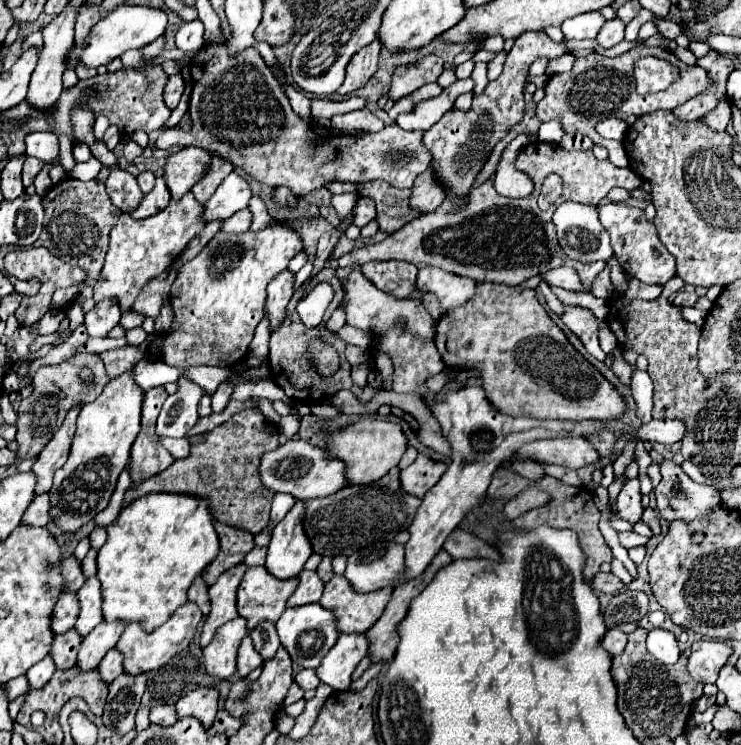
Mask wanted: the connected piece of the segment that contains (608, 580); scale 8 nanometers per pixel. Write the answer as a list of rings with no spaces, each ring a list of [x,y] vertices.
[[[598,573],[594,579],[592,579],[592,587],[596,589],[596,591],[600,591],[600,593],[616,593],[616,591],[620,591],[622,587],[624,587],[624,583],[618,579],[618,577],[614,577],[612,573]]]

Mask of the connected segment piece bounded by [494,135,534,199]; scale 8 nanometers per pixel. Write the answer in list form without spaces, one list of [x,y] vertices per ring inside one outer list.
[[[518,135],[506,149],[502,155],[502,161],[498,165],[496,171],[496,181],[494,187],[500,195],[508,198],[523,198],[530,195],[534,190],[534,183],[526,175],[520,173],[518,169],[514,169],[514,159],[520,153],[520,149],[524,149],[528,145],[526,135]]]

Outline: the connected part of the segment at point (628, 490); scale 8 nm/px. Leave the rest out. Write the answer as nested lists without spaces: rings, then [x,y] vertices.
[[[630,479],[624,483],[622,491],[618,493],[616,499],[616,507],[618,507],[618,515],[628,521],[628,523],[636,523],[642,517],[642,495],[640,495],[640,481],[638,479]]]

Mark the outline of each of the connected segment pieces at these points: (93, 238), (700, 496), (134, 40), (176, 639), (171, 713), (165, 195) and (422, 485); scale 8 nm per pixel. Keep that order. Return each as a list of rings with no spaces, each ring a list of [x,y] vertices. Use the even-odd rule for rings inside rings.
[[[68,177],[54,185],[44,197],[44,201],[48,201],[48,225],[44,231],[44,247],[50,249],[62,261],[88,269],[88,275],[92,275],[92,281],[96,281],[108,251],[110,229],[120,217],[120,209],[116,209],[116,205],[110,201],[106,185],[98,179],[80,181]]]
[[[664,461],[660,465],[662,481],[654,489],[658,511],[666,521],[694,521],[696,517],[710,517],[714,507],[722,505],[720,493],[710,485],[692,481],[676,463]]]
[[[120,5],[108,15],[104,15],[90,31],[88,41],[80,53],[80,59],[88,67],[100,67],[108,65],[114,57],[120,57],[128,49],[140,49],[148,43],[152,43],[156,37],[160,37],[166,31],[168,15],[160,7],[148,7],[148,5]]]
[[[188,601],[176,613],[172,613],[172,617],[164,625],[160,625],[152,633],[144,631],[144,627],[140,623],[130,623],[126,627],[126,631],[122,633],[120,641],[116,643],[116,647],[124,653],[124,671],[144,673],[144,671],[152,671],[152,669],[166,665],[176,653],[180,653],[182,649],[186,649],[190,645],[200,619],[202,619],[200,607],[194,601]]]
[[[156,705],[150,711],[150,721],[160,725],[174,725],[178,721],[176,705]]]
[[[162,177],[156,179],[156,187],[144,197],[144,205],[140,205],[140,209],[136,209],[136,213],[132,213],[134,219],[146,219],[150,215],[156,215],[158,211],[162,211],[168,203],[172,201],[172,195],[168,191],[168,185]]]
[[[420,453],[410,467],[402,469],[400,473],[402,489],[416,497],[424,497],[424,493],[438,483],[438,477],[442,477],[444,471],[446,471],[444,461],[434,461]]]

